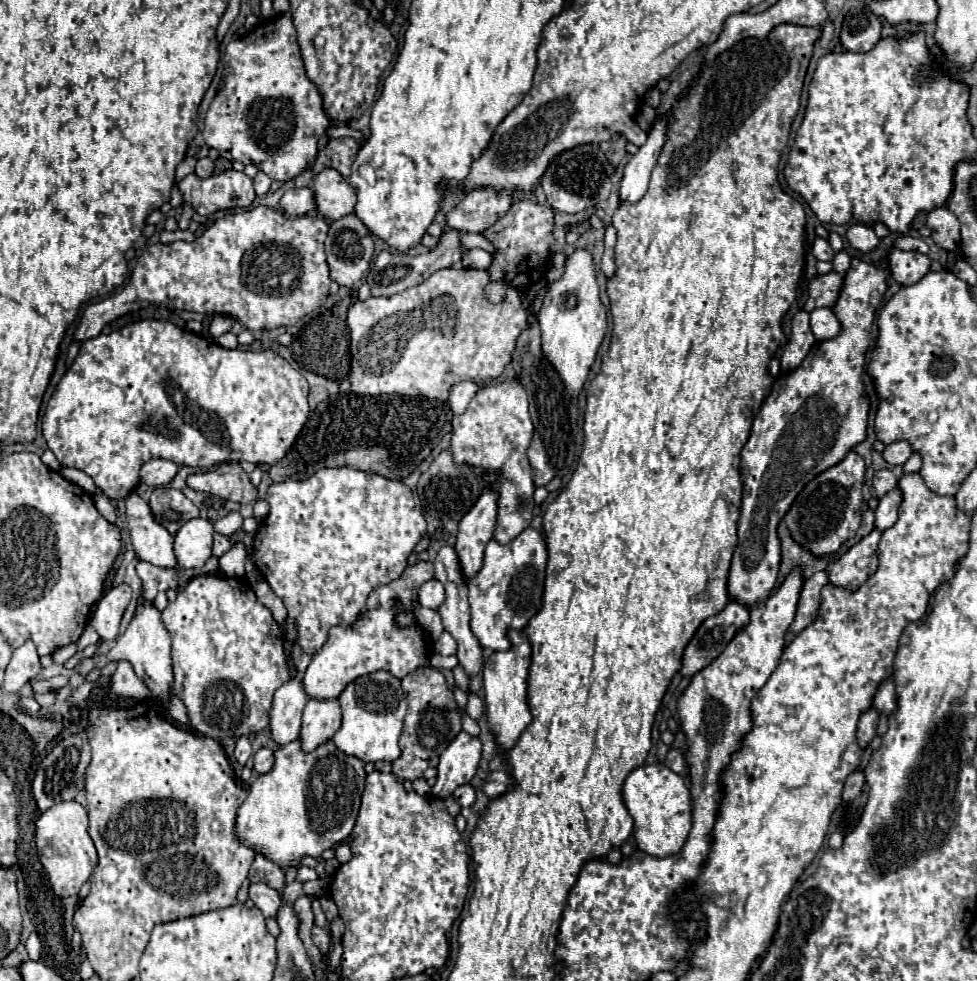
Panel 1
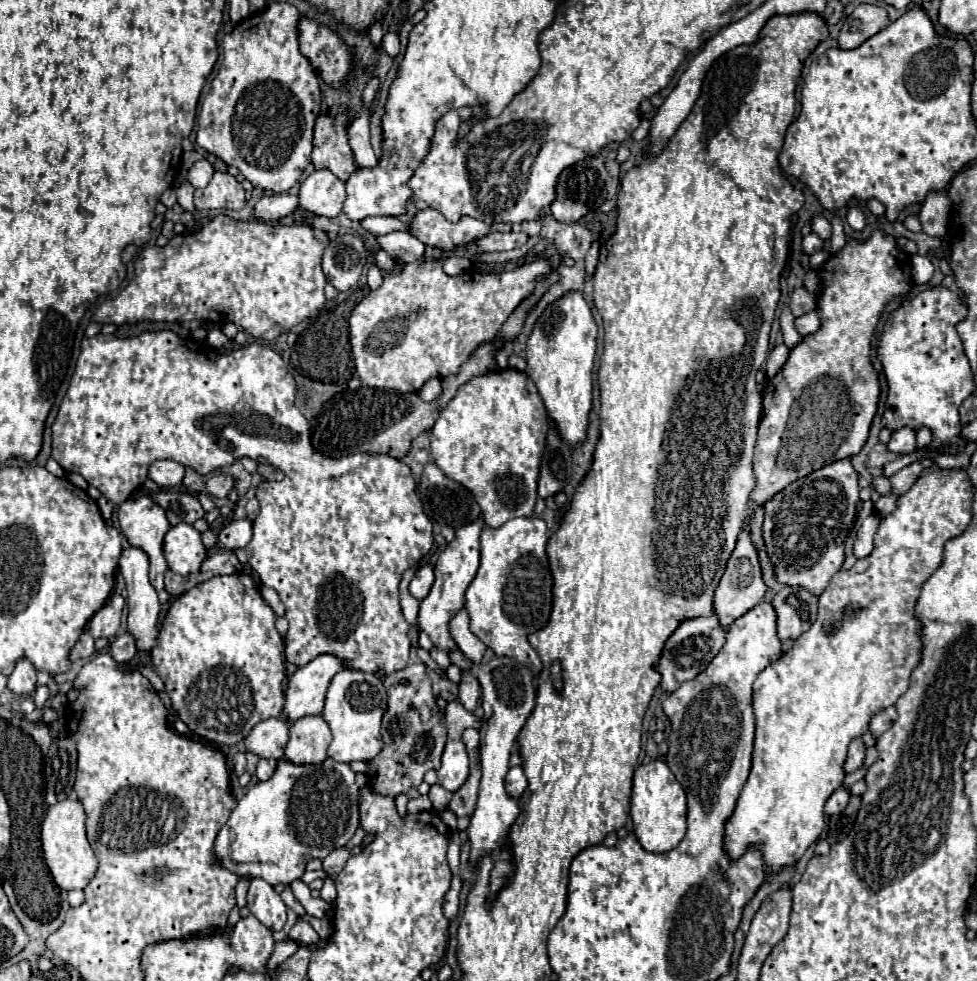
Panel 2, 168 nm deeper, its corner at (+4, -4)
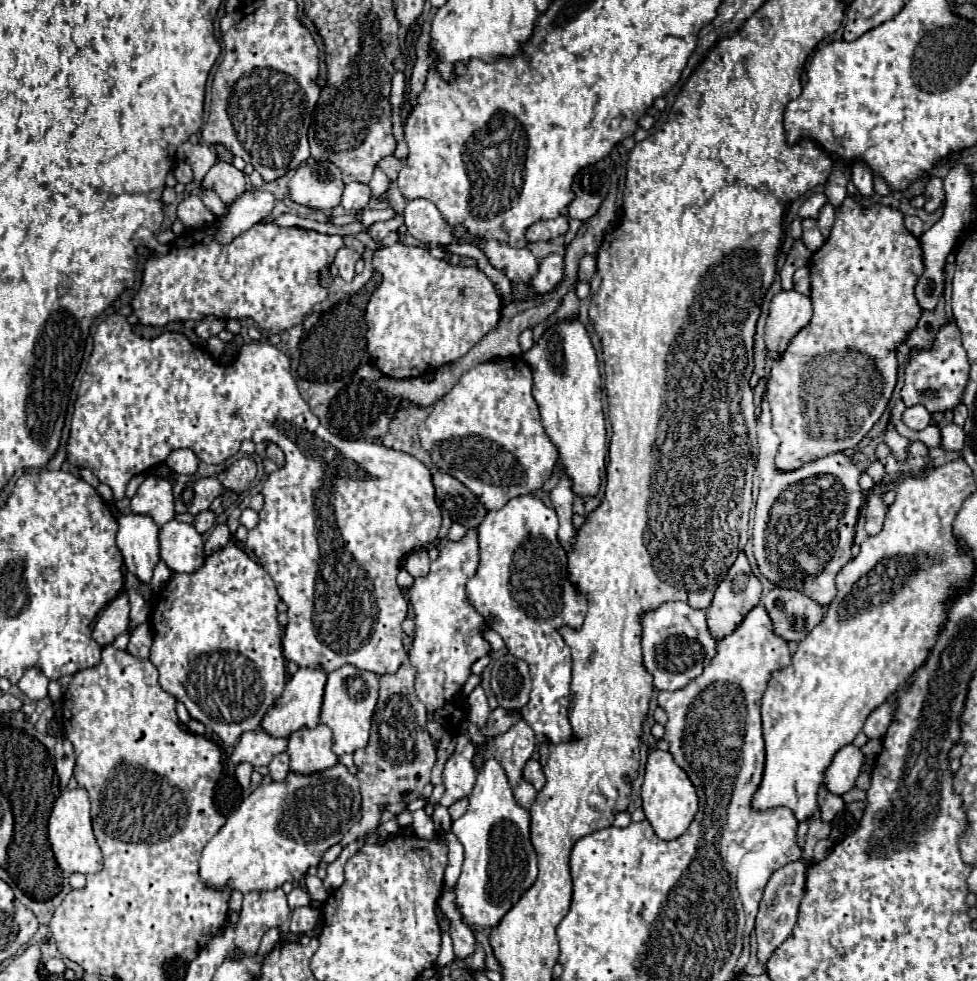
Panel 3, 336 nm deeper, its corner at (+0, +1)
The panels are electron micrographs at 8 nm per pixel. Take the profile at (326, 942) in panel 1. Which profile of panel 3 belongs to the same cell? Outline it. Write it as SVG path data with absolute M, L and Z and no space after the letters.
M299 907L299 909L293 909L293 913L291 913L289 929L291 929L291 933L305 935L305 933L311 933L317 923L319 923L319 909Z

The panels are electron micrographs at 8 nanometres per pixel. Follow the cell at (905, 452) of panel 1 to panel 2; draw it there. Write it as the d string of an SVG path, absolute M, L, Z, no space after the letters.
M907 426L895 430L887 446L889 446L891 452L897 452L897 454L913 452L913 450L917 448L917 442L915 442L915 430L913 430L913 428L907 428Z

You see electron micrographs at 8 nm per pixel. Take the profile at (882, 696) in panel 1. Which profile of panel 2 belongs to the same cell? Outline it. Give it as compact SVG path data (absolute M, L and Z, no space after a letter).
M889 706L887 710L877 712L877 714L873 716L873 720L871 720L869 732L871 732L875 738L881 736L885 730L889 730L889 726L893 724L893 718L897 718L897 710L895 710L895 706Z

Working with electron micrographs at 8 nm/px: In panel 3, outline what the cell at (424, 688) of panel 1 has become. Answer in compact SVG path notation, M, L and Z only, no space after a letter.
M403 663L397 673L381 675L381 691L379 703L373 715L369 745L355 751L355 765L359 767L357 779L361 783L363 795L363 819L349 829L349 833L341 839L341 845L347 847L359 837L377 831L379 815L385 805L395 803L411 803L419 799L423 787L431 781L431 769L437 761L437 745L425 727L417 725L415 711L411 709L411 699L415 699L415 677L417 669L411 663Z

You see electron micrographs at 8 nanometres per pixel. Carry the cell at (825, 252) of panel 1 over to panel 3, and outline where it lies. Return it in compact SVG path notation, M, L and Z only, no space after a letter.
M805 219L803 221L803 243L813 253L817 249L821 249L821 245L825 243L825 237L821 235L821 231L819 231L819 227L817 227L817 223L813 219Z

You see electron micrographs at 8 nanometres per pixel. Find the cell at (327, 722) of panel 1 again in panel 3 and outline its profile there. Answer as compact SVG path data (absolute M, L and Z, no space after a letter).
M327 725L301 727L289 737L287 755L295 773L315 773L337 763L337 755L331 751L333 733Z

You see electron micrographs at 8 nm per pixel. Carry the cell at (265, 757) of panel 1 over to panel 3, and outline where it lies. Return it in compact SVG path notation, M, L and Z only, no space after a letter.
M279 753L277 757L273 757L273 761L269 763L271 779L273 781L283 781L287 771L289 771L289 757L287 757L287 753Z

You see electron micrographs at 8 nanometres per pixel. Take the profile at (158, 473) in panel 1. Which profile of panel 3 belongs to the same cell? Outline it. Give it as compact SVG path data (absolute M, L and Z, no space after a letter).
M177 449L165 459L165 465L177 475L193 475L197 471L197 463L199 459L191 449Z

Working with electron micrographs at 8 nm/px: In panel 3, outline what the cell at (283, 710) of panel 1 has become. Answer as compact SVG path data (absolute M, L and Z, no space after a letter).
M255 729L255 731L245 731L239 737L239 743L231 755L233 763L247 761L253 767L269 765L273 755L285 751L287 739L285 737L273 737L265 729Z

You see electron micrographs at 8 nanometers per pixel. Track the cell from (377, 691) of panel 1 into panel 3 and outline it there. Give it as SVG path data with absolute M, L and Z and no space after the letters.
M343 665L337 671L331 671L325 685L321 723L333 731L333 753L337 757L345 753L355 753L369 743L369 729L373 723L373 713L379 697L379 677L371 671L361 671L353 665Z

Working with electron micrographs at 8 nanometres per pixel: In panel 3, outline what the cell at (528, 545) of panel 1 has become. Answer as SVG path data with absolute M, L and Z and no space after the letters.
M523 495L511 499L503 509L489 511L483 523L477 527L479 533L479 569L467 583L467 597L471 605L485 617L487 625L501 635L505 647L511 655L525 659L531 667L533 691L529 703L523 707L521 715L531 725L537 737L545 737L553 743L569 741L571 725L567 719L569 709L569 683L571 683L571 651L563 637L557 633L559 627L569 625L579 629L587 613L587 601L571 585L567 577L567 553L557 539L557 515L551 507L543 505L541 499L533 495Z

